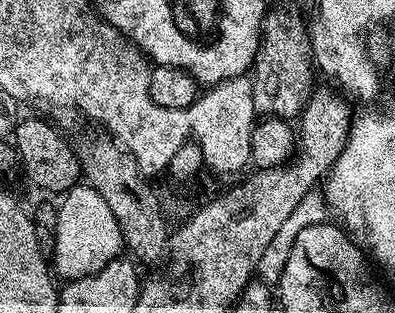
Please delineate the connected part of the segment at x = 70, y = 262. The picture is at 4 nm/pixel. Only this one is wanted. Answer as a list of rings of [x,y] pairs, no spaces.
[[[72,187],[62,199],[65,200],[57,207],[57,232],[51,267],[58,276],[62,275],[62,280],[82,279],[85,275],[94,275],[122,254],[121,230],[115,221],[115,213],[107,209],[107,201],[99,197],[94,187]]]

